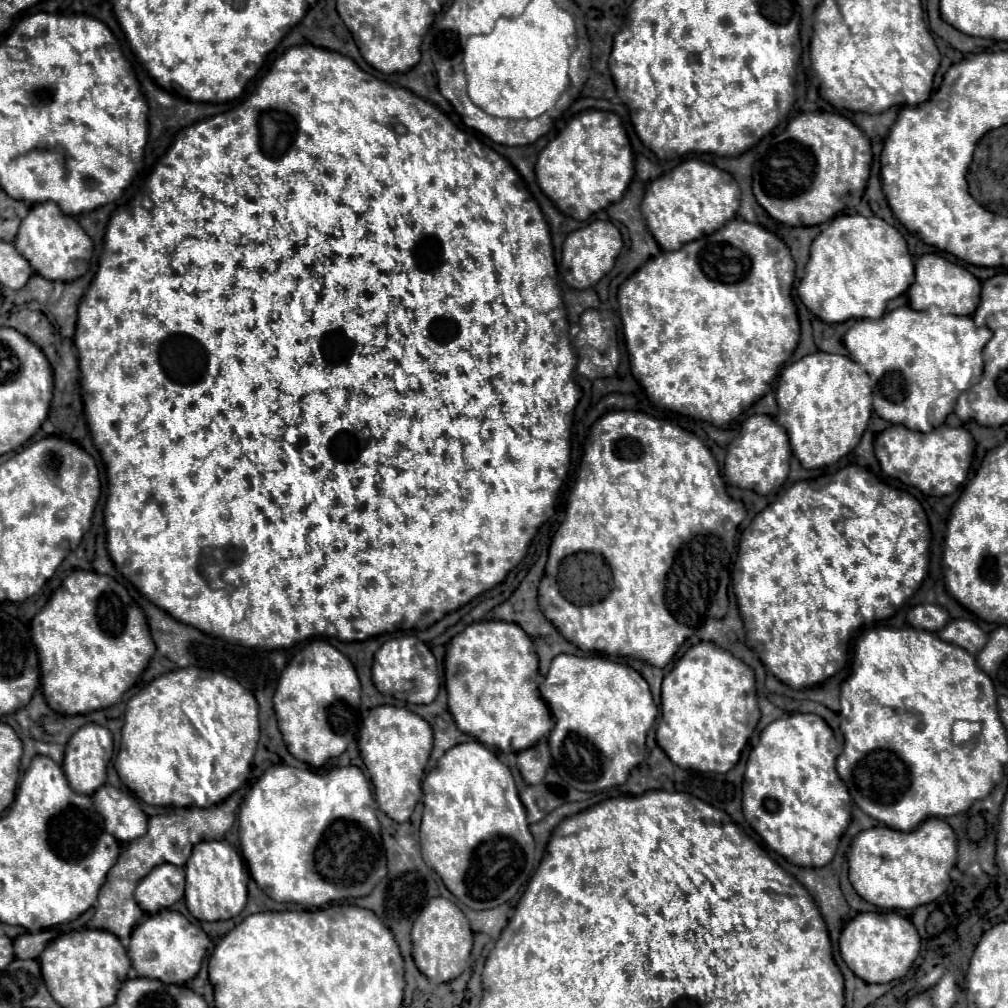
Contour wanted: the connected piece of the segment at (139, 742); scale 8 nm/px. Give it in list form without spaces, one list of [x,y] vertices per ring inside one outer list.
[[[185,667],[153,679],[143,691],[129,699],[121,733],[115,769],[131,793],[147,805],[211,807],[237,791],[251,773],[251,761],[260,736],[257,701],[251,691],[223,673]]]

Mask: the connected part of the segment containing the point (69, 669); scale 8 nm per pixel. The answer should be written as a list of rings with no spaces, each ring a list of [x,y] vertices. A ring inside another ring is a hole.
[[[73,571],[31,621],[47,705],[63,715],[83,715],[115,705],[145,671],[155,653],[143,611],[109,575]]]

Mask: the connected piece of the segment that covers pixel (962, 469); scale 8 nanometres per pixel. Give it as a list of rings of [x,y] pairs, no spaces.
[[[891,425],[875,437],[875,455],[885,475],[895,477],[905,485],[913,485],[925,495],[933,497],[951,495],[967,479],[974,448],[975,442],[967,429],[949,425],[935,427],[931,433],[911,431],[903,425]]]

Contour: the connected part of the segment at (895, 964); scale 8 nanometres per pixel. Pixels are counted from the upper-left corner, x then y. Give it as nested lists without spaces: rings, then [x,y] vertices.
[[[877,911],[859,913],[847,923],[839,939],[839,953],[847,967],[865,983],[889,983],[903,977],[911,969],[915,957],[919,955],[919,945],[919,933],[909,919],[893,911]]]

